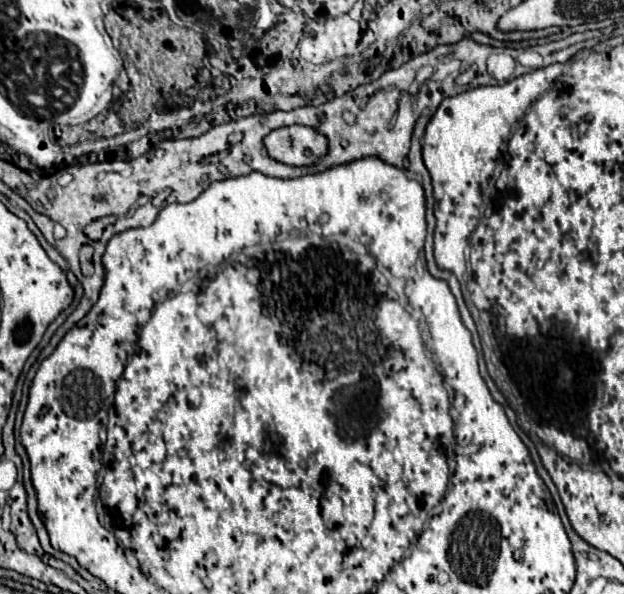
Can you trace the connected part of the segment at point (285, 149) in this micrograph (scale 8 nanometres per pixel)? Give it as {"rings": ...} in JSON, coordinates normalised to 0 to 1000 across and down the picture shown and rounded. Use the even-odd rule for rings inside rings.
{"rings":[[[460,212],[428,226],[431,263],[463,279],[498,279],[524,259],[524,232],[492,212]]]}

